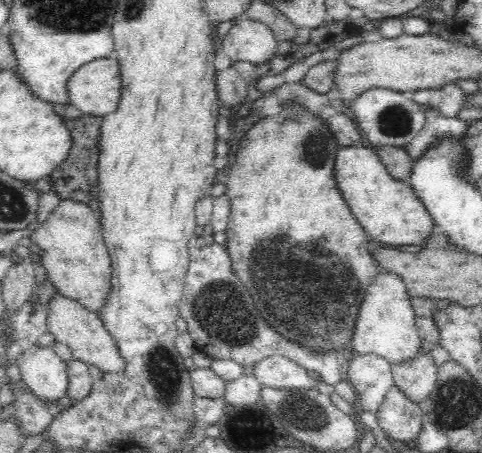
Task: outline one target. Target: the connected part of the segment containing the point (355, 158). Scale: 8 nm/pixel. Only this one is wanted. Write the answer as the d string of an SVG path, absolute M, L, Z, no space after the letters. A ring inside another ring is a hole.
M365 144L361 146L341 146L333 163L333 180L337 191L340 191L343 202L347 204L353 218L363 228L369 240L381 241L383 245L422 245L425 238L434 233L434 224L427 210L423 208L421 201L413 193L410 185L397 182L389 176L385 166L381 164L379 156L372 147Z

